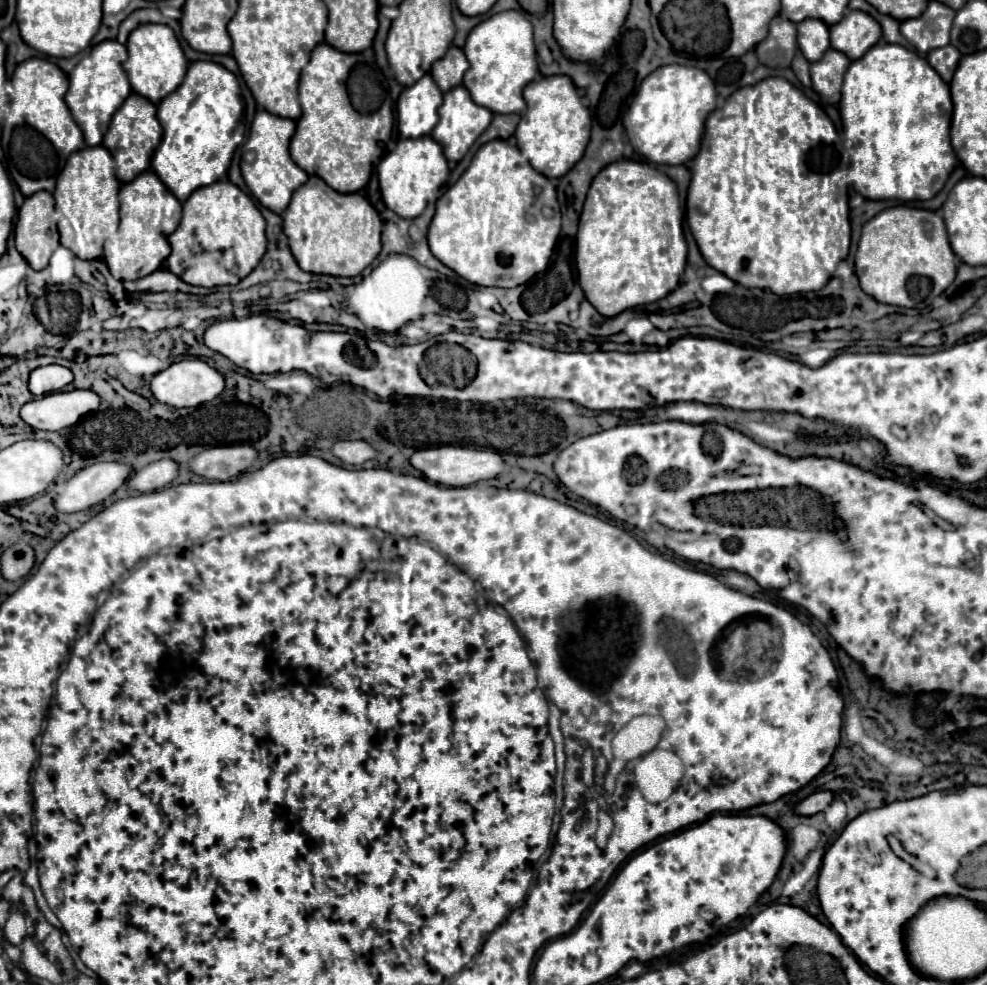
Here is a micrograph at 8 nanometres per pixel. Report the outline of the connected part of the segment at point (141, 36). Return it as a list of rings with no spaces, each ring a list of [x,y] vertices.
[[[165,24],[137,26],[129,36],[127,50],[129,50],[129,58],[123,64],[123,68],[129,76],[129,82],[131,82],[131,88],[135,94],[149,98],[153,104],[159,104],[161,98],[165,98],[165,94],[171,94],[183,82],[185,70],[189,64],[179,46],[179,40],[175,38],[175,32],[169,26],[165,26]]]

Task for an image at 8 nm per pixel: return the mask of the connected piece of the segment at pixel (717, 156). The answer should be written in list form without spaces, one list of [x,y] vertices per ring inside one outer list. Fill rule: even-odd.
[[[765,78],[755,86],[745,86],[745,88],[739,88],[737,92],[733,92],[727,98],[723,108],[709,114],[709,118],[705,122],[705,136],[703,136],[701,150],[695,158],[687,162],[686,166],[691,173],[685,203],[689,230],[699,246],[705,262],[709,262],[709,266],[715,268],[717,272],[729,276],[733,282],[743,284],[747,288],[765,288],[780,296],[797,294],[797,292],[815,292],[815,290],[821,290],[825,286],[825,282],[829,282],[837,264],[848,256],[851,225],[849,204],[847,204],[847,170],[845,170],[845,168],[849,168],[847,152],[839,144],[835,126],[829,120],[829,116],[785,78]]]

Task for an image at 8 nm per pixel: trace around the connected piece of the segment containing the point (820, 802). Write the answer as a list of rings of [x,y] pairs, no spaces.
[[[815,792],[811,796],[807,796],[805,800],[801,800],[797,806],[795,806],[795,814],[799,816],[811,816],[811,814],[817,814],[817,812],[823,812],[825,806],[833,800],[833,794],[831,792]]]

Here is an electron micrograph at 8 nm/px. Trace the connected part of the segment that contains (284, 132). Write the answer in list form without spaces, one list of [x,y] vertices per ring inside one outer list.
[[[259,108],[251,124],[251,138],[247,138],[247,142],[243,144],[243,154],[241,154],[243,180],[249,192],[259,200],[259,204],[275,214],[281,214],[289,206],[293,190],[297,190],[309,178],[289,156],[289,142],[293,134],[295,134],[293,120],[279,118]]]

